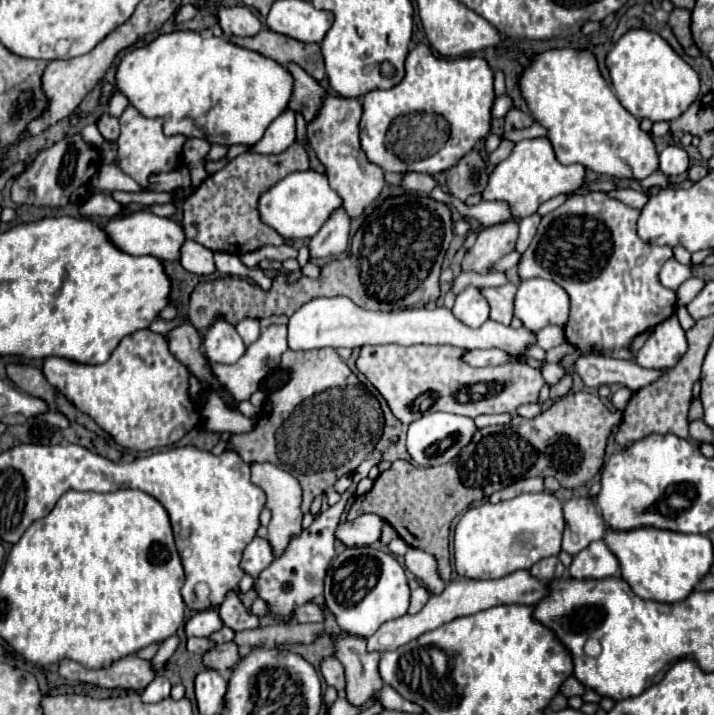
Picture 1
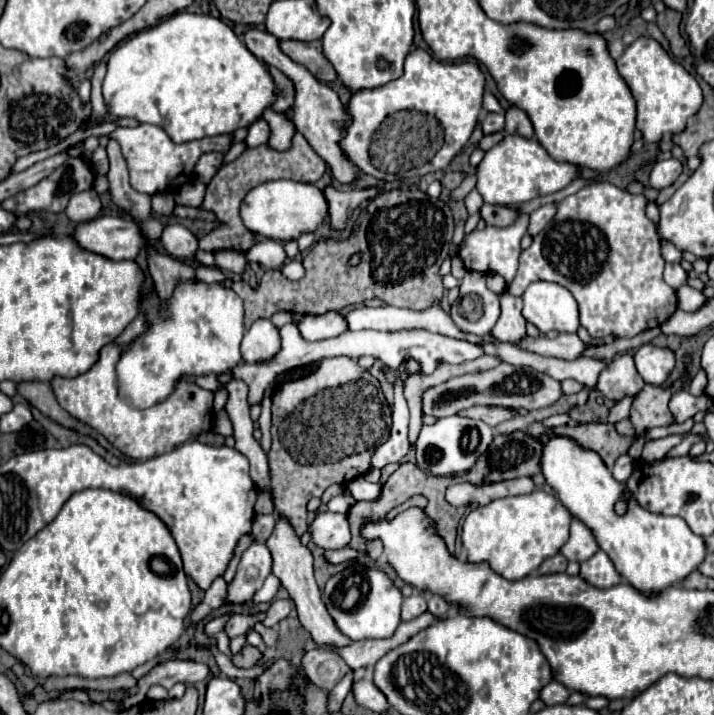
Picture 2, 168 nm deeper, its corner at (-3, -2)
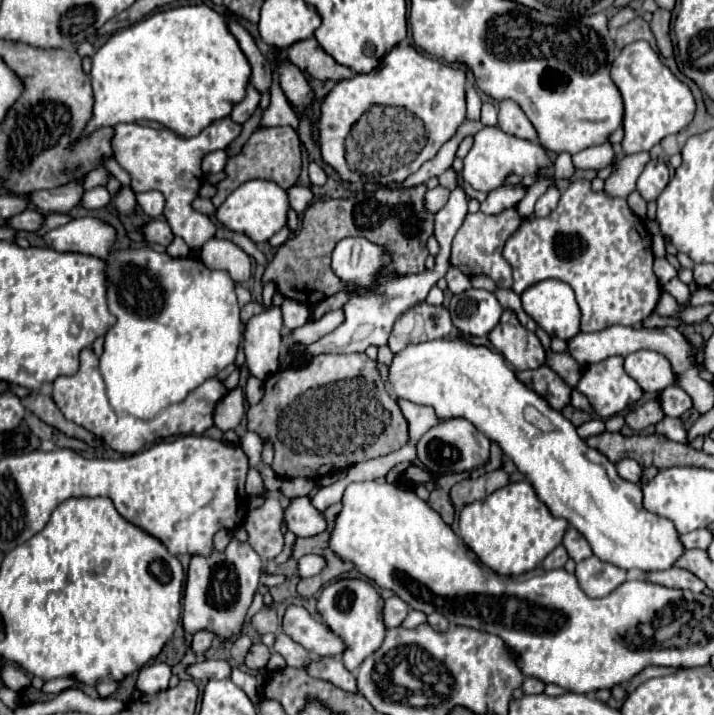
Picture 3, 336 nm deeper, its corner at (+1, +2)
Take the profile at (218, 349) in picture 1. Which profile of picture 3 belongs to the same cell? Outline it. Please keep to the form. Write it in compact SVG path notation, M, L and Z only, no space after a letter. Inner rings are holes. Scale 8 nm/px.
M147 245L137 247L137 249L125 249L125 251L113 249L113 251L109 251L109 255L103 261L105 261L105 277L107 277L107 305L109 305L109 311L117 317L117 323L113 327L109 327L107 333L105 333L103 355L99 357L99 371L101 371L101 377L105 381L107 397L109 397L109 403L113 405L113 409L117 413L129 413L129 415L135 415L143 421L149 421L161 409L175 405L175 403L181 403L193 389L197 389L197 385L215 377L219 371L223 371L227 365L231 365L235 361L241 331L243 331L243 323L239 319L239 305L237 305L237 297L235 297L235 283L231 281L229 273L213 271L213 269L205 267L199 259L171 257L165 251L159 253L159 251L155 251Z

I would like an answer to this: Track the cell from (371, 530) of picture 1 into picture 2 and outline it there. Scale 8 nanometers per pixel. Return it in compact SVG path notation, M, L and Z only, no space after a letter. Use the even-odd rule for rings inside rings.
M317 513L315 521L309 525L311 539L323 549L345 549L351 541L351 531L347 517L341 513Z

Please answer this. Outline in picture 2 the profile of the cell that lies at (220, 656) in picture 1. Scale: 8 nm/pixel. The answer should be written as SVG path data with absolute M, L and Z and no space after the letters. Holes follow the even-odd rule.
M245 645L237 655L231 657L235 667L245 667L245 669L253 667L259 659L261 659L261 651L257 647L253 647L253 645Z

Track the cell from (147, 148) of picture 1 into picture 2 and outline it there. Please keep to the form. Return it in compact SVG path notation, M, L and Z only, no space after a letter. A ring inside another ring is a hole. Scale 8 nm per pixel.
M139 123L137 127L117 127L111 133L113 139L119 141L121 153L129 165L129 175L131 175L131 185L139 193L155 195L155 193L165 193L175 187L181 187L191 179L193 167L197 159L207 153L207 151L227 151L231 147L231 135L217 135L217 137L205 137L199 141L187 141L187 143L173 143L169 135L157 127L157 125L147 125Z

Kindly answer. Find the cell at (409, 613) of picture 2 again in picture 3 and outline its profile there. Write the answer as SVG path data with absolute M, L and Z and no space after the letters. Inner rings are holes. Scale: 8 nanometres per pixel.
M397 595L389 597L383 607L385 627L399 627L403 623L403 619L407 617L407 613L409 613L409 607L405 605L405 601L401 601Z

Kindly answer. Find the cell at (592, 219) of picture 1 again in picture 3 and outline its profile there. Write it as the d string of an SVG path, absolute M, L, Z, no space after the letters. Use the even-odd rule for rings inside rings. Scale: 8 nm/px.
M573 181L549 217L523 219L507 239L503 257L513 269L513 291L523 293L543 279L559 279L573 287L581 307L581 331L595 333L613 325L637 325L649 317L661 289L653 273L651 235L631 213L625 199L591 191L591 183Z

